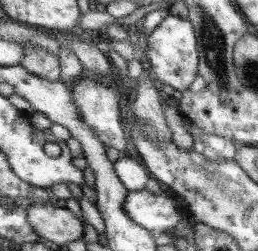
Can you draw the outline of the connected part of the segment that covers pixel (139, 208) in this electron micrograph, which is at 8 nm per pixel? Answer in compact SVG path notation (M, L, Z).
M165 188L161 193L147 189L130 192L126 208L132 219L152 232L168 232L194 222L190 213L184 215L186 205L182 200Z

